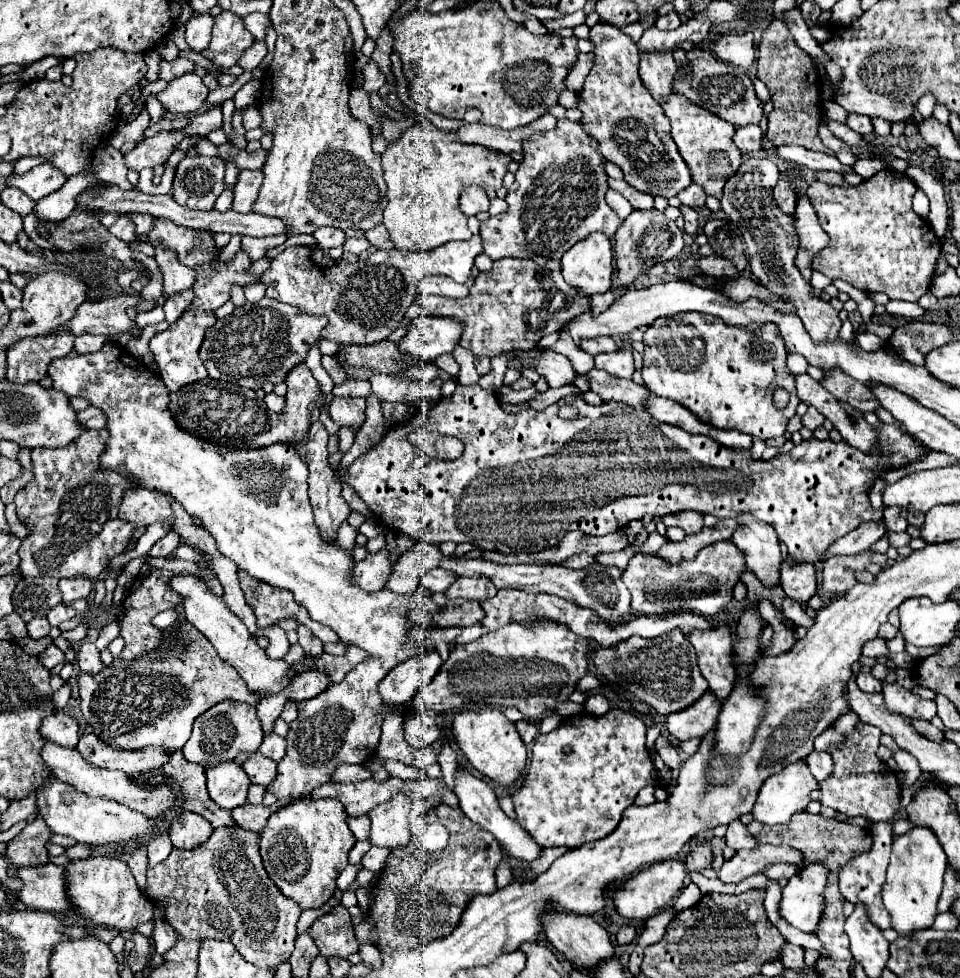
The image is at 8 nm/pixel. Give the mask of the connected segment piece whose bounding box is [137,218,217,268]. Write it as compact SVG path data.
M155 218L151 232L137 236L139 242L149 242L151 246L161 246L173 250L181 264L197 268L205 262L211 262L217 254L213 232L193 230L179 226L167 218Z

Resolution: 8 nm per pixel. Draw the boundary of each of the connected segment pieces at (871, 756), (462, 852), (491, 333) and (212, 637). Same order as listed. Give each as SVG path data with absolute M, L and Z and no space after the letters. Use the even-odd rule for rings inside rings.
M855 724L853 732L843 740L843 744L831 744L829 754L833 756L833 773L820 783L822 796L819 802L847 816L865 816L871 822L889 822L899 808L899 782L895 772L881 762L875 752L879 748L881 732L869 724Z
M447 804L435 806L435 822L449 830L449 844L443 850L425 852L413 840L405 848L391 850L385 868L371 884L373 904L365 920L355 928L359 944L373 944L391 954L393 950L409 950L417 944L433 942L455 930L467 900L497 890L495 870L503 854L491 832L479 828L459 808Z
M501 258L501 260L493 262L491 270L479 272L479 276L475 278L475 284L471 286L467 298L453 300L453 298L445 298L445 296L417 296L417 302L431 316L463 320L465 332L463 332L461 346L467 348L469 352L473 352L475 356L489 356L489 358L493 358L495 352L507 352L507 348L511 348L511 350L517 350L517 348L531 350L531 348L535 348L545 334L561 330L567 322L577 318L579 314L583 314L587 310L589 298L579 296L575 292L575 288L571 288L563 280L561 264L555 264L555 260L549 260L545 266L537 266L531 260Z
M173 572L171 588L183 598L185 620L191 622L215 646L219 658L225 660L227 664L231 664L253 692L257 692L257 694L261 694L261 698L265 698L265 696L281 692L291 682L291 678L287 678L287 670L291 666L283 660L271 660L265 654L265 650L259 648L259 644L255 642L255 636L249 634L247 626L223 604L223 600L219 596L215 596L207 588L207 584L201 576L187 574L187 572Z

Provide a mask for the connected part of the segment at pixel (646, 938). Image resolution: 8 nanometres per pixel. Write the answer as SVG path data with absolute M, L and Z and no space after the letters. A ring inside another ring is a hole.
M665 908L665 910L657 912L655 916L647 918L645 928L643 928L643 932L639 934L639 938L637 938L637 944L639 944L641 948L647 948L649 944L659 942L659 940L663 938L665 928L669 926L669 922L673 920L673 916L675 916L675 914L677 914L677 912L675 912L673 908Z

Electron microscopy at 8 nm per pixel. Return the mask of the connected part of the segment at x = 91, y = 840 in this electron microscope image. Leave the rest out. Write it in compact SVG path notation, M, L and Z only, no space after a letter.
M45 778L43 784L37 788L37 816L41 816L53 834L71 836L81 844L91 846L105 846L105 844L125 844L131 838L151 836L155 832L153 820L145 818L139 812L133 812L115 800L107 798L91 798L71 784L61 782L59 778Z

